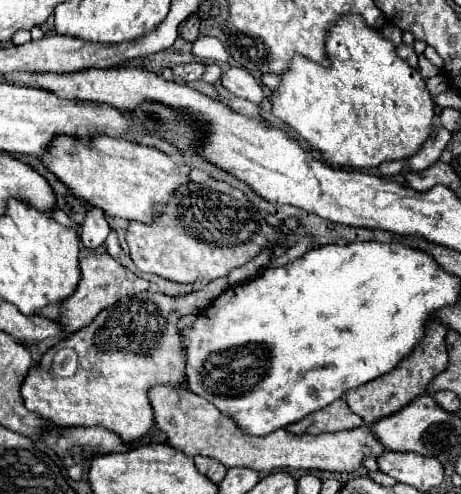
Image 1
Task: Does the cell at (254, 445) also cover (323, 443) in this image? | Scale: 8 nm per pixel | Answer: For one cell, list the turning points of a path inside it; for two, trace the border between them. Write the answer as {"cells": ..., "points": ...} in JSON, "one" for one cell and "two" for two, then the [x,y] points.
{"cells":"one","points":[[289,446]]}

